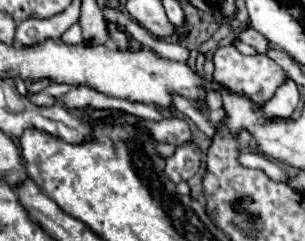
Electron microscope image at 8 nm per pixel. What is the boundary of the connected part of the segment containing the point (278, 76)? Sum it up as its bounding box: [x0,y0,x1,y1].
[213,46,287,106]

